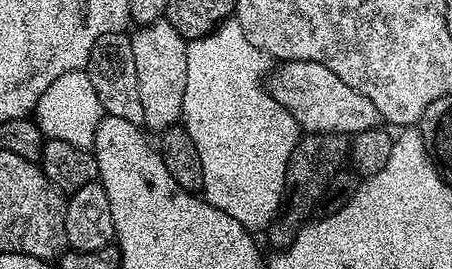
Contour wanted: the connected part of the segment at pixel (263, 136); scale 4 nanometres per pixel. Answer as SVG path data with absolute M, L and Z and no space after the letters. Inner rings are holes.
M225 20L206 36L188 42L182 125L190 132L190 140L194 140L194 148L198 148L198 157L202 159L202 197L253 232L267 231L280 211L286 193L284 182L288 161L302 137L294 116L290 116L290 112L286 112L286 108L282 108L282 104L271 98L265 89L269 69L268 55L246 40L242 28L234 20Z

